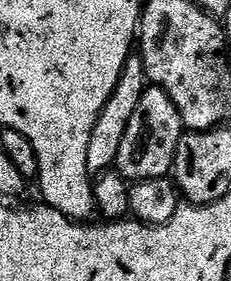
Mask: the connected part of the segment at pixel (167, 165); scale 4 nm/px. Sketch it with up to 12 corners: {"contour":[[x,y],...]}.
{"contour":[[152,86],[123,134],[116,171],[130,182],[169,176],[186,131]]}

